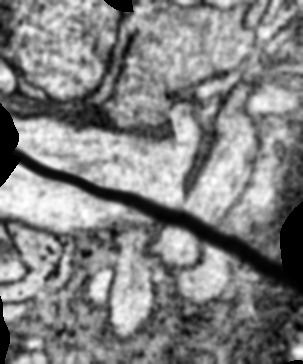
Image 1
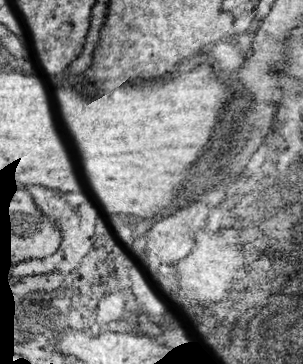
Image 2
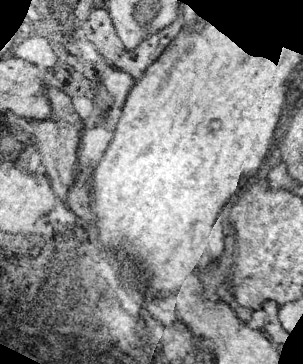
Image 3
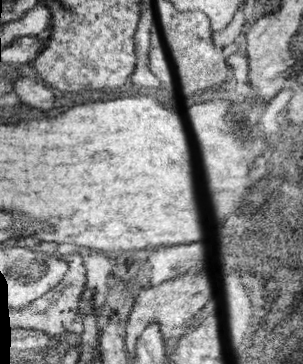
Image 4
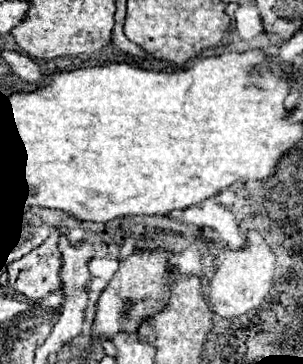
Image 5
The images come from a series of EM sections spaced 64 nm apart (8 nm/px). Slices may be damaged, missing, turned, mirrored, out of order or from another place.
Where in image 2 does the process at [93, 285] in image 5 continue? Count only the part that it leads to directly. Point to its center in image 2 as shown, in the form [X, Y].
[111, 310]

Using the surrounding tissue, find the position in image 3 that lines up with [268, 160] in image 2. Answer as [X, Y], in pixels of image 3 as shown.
[100, 276]

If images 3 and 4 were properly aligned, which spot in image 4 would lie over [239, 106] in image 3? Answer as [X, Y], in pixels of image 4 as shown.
[61, 147]

